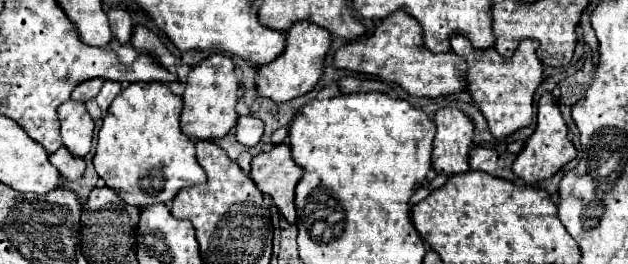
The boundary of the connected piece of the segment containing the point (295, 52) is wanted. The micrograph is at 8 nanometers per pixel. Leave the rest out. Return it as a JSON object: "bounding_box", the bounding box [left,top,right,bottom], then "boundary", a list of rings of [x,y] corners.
{"bounding_box":[255,23,331,103],"boundary":[[[293,23],[291,31],[287,31],[285,37],[287,37],[287,43],[285,43],[283,53],[275,61],[261,65],[255,75],[255,85],[257,85],[259,97],[267,97],[267,99],[273,99],[279,103],[305,95],[307,91],[311,91],[317,85],[317,81],[323,73],[325,53],[331,45],[331,33],[327,33],[323,27],[319,27],[315,23]]]}

